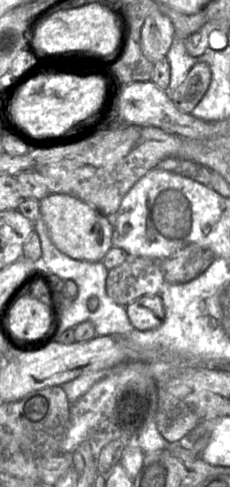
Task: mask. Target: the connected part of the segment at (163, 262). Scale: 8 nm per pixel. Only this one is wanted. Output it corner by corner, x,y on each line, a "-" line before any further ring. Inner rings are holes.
190,244
163,259
128,254
121,265
109,270
106,280
106,293
117,304
126,307
142,296
160,295
164,284
188,283
202,274
203,248
197,244

